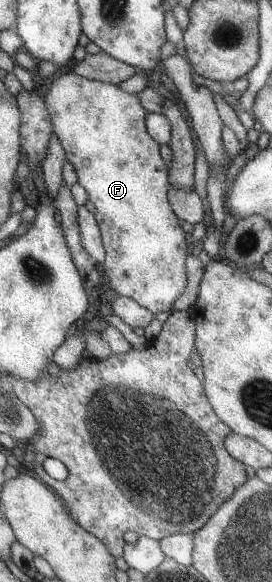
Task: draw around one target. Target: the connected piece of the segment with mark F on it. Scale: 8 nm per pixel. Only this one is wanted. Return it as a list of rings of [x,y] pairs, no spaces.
[[[59,71],[48,81],[47,93],[43,100],[49,115],[52,118],[55,138],[65,150],[65,160],[73,166],[74,172],[77,176],[77,183],[86,191],[90,202],[94,205],[94,212],[92,214],[94,215],[101,234],[101,243],[103,244],[105,252],[102,266],[104,274],[106,274],[106,278],[108,279],[109,286],[115,290],[116,294],[131,298],[146,310],[151,311],[153,315],[168,310],[172,312],[171,308],[173,302],[179,294],[182,294],[182,291],[186,286],[185,260],[188,256],[188,250],[186,250],[184,232],[182,232],[182,228],[180,228],[181,220],[178,220],[174,213],[172,213],[170,204],[168,204],[168,196],[166,196],[166,194],[168,194],[168,185],[170,183],[167,165],[164,164],[158,153],[160,144],[148,134],[146,127],[146,116],[148,112],[139,103],[138,95],[136,93],[123,91],[120,87],[113,85],[112,83],[87,79],[75,75],[72,72],[66,72],[66,74],[64,74],[62,71]]]

